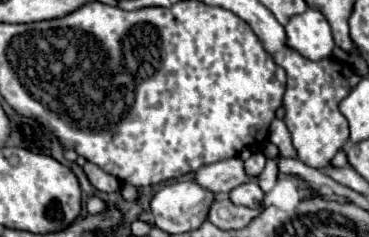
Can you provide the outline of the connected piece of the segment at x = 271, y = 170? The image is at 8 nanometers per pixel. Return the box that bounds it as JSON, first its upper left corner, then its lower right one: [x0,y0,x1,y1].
[258,160,278,192]

